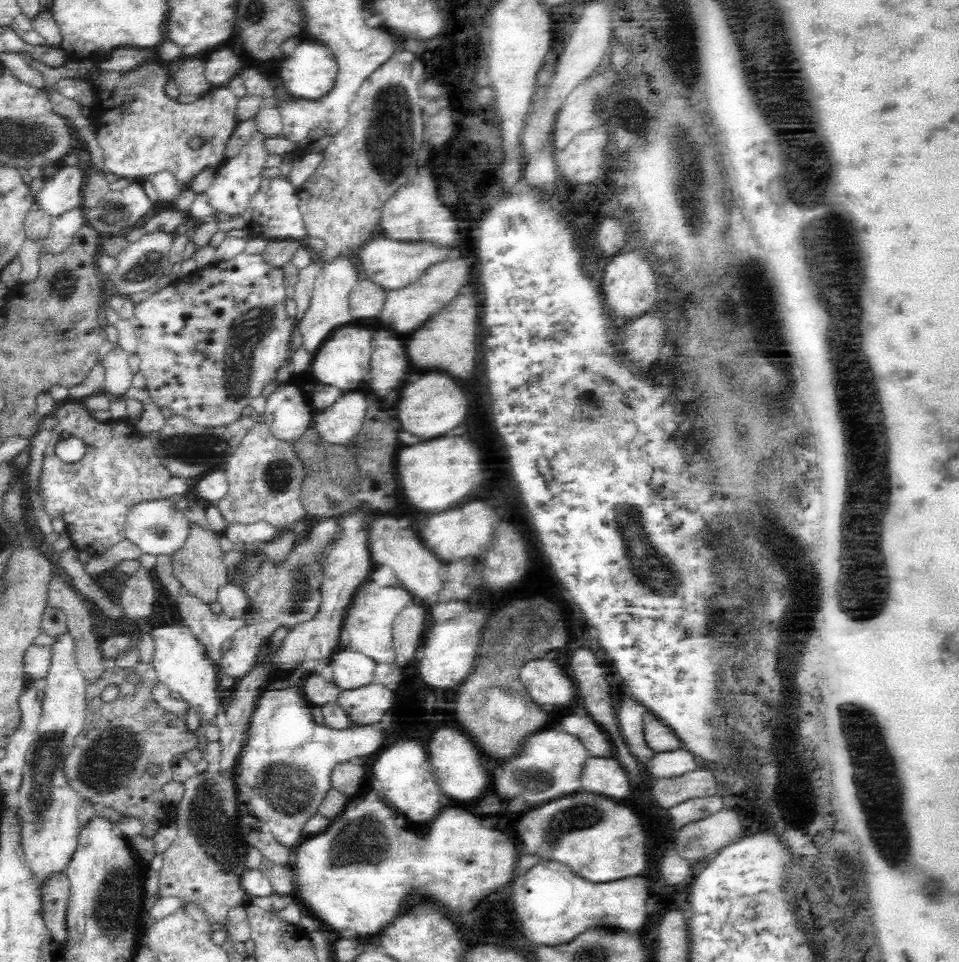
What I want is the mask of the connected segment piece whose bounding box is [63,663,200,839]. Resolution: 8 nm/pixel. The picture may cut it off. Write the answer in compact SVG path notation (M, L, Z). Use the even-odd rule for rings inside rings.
M137 663L131 673L140 678L139 688L132 688L124 683L129 674L116 674L114 668L105 670L93 681L85 679L86 716L84 728L74 738L70 752L65 756L63 771L72 790L88 802L100 802L108 807L110 813L134 816L141 820L141 834L144 838L154 839L155 834L165 823L166 811L173 806L166 798L164 787L173 779L172 760L180 754L190 751L200 742L198 733L192 734L190 728L178 714L167 711L158 705L151 695L152 687L158 682L153 664ZM108 685L120 686L114 701L105 702L100 694Z

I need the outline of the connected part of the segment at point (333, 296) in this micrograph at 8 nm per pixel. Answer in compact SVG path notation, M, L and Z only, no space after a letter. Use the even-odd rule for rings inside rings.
M354 253L342 254L338 258L327 260L324 262L321 273L317 276L313 286L309 305L306 307L305 313L296 320L295 330L302 337L302 348L311 357L320 350L320 346L330 339L330 330L344 326L348 322L352 322L351 312L349 311L349 294L352 287L360 279L353 260Z

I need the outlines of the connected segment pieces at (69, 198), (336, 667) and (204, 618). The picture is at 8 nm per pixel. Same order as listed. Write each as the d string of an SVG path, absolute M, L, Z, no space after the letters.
M62 166L35 187L35 202L51 217L81 207L84 175L79 166Z
M339 649L331 659L333 683L339 690L354 690L373 681L372 659L350 649Z
M186 586L180 588L175 598L181 621L178 622L194 633L194 636L205 646L209 659L220 668L222 660L222 643L231 638L234 631L243 625L243 619L230 618L224 613L214 614L209 604L194 596Z

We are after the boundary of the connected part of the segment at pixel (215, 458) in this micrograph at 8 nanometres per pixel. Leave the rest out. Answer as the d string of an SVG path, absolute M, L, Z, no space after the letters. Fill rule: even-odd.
M255 411L250 416L241 416L230 424L215 427L198 426L186 417L173 414L159 430L159 436L153 440L153 446L162 464L168 467L173 475L191 482L197 479L194 476L199 478L200 474L214 470L220 463L224 464L228 456L238 448L244 435L258 422L263 422L263 417Z

